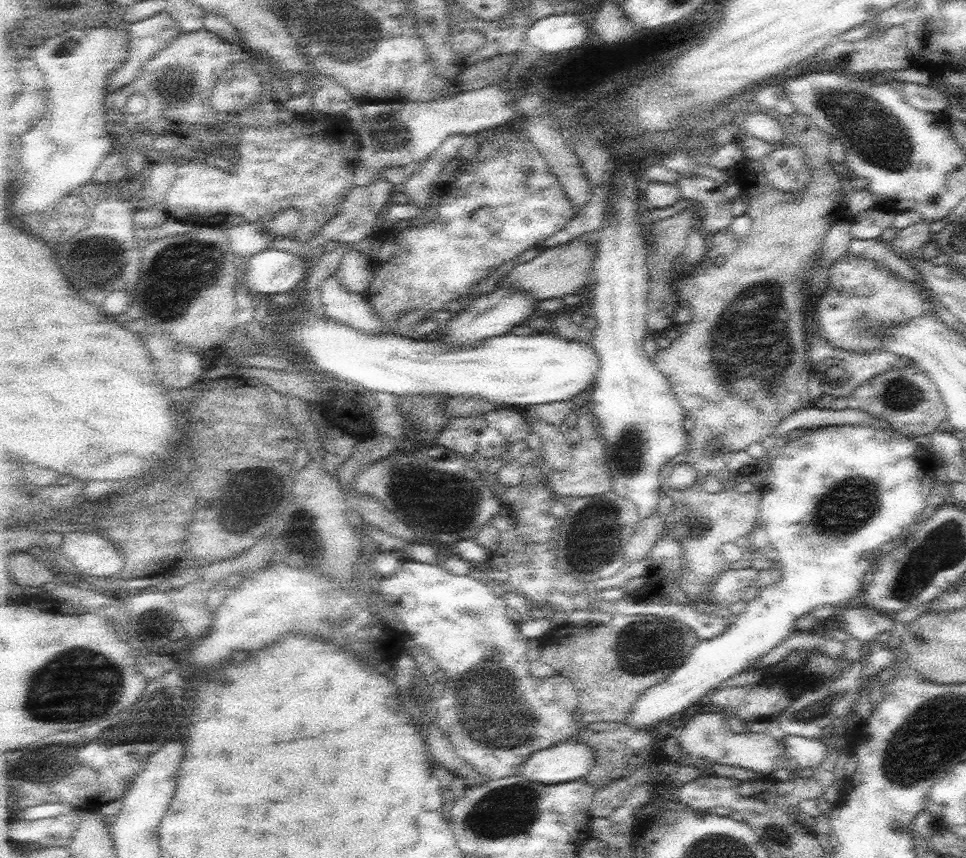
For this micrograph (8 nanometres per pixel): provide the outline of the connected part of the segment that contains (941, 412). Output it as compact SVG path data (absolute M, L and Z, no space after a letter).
M916 363L904 368L894 367L874 376L857 386L847 399L848 408L860 409L886 420L894 430L908 438L931 435L936 429L946 426L948 413L942 393L928 373Z

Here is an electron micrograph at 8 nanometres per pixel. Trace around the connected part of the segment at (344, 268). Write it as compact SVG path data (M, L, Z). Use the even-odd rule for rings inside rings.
M351 249L343 256L338 279L350 291L365 293L374 279L370 255Z

